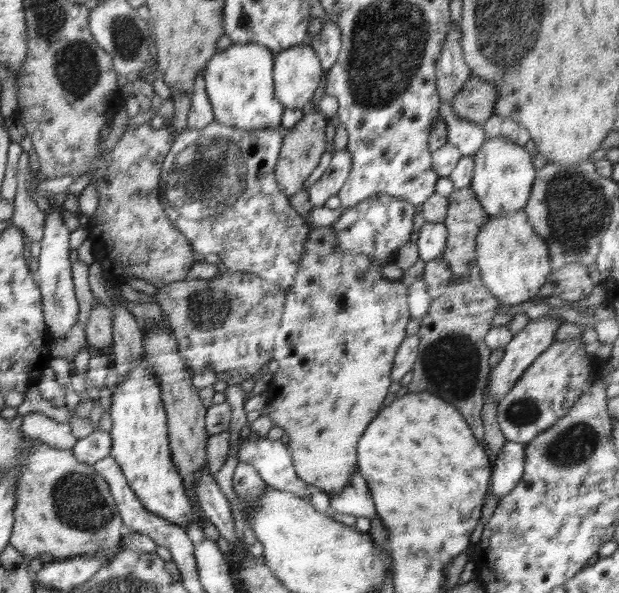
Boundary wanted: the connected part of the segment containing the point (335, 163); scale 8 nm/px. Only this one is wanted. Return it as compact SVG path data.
M347 148L332 152L328 171L307 189L309 201L314 206L323 206L329 197L338 195L347 179L351 163L351 152Z

